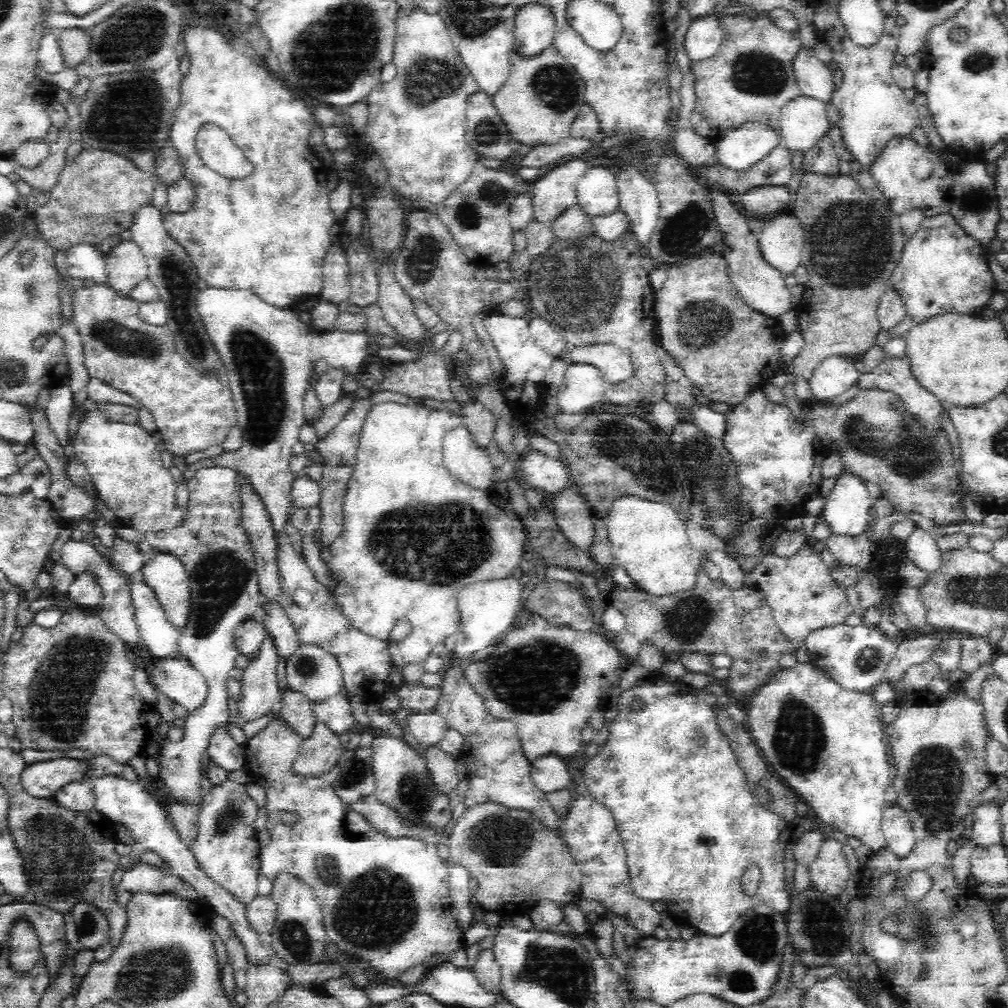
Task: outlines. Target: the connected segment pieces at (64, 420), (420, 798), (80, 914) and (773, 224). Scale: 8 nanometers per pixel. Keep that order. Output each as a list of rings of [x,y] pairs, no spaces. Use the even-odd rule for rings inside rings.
[[[58,386],[58,388],[52,388],[50,392],[50,402],[44,410],[46,418],[48,418],[48,424],[52,428],[52,432],[58,436],[58,442],[60,446],[68,446],[70,440],[68,440],[68,420],[70,420],[70,412],[72,412],[72,392],[70,392],[70,386]]]
[[[380,734],[372,742],[372,758],[374,758],[374,796],[378,802],[388,806],[396,816],[410,828],[434,830],[436,836],[446,840],[448,828],[454,822],[454,806],[446,792],[434,784],[432,772],[428,770],[426,758],[416,752],[408,742],[398,734]]]
[[[80,904],[72,910],[72,914],[78,924],[78,948],[82,952],[102,948],[102,944],[112,938],[112,926],[102,908],[94,904]]]
[[[792,212],[764,218],[764,228],[758,240],[764,258],[782,274],[794,274],[798,264],[802,264],[806,234],[802,222],[798,222]]]

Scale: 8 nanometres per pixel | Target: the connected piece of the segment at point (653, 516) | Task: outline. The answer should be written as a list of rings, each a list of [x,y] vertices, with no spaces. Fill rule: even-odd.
[[[622,496],[614,502],[604,522],[616,562],[614,566],[622,568],[640,592],[648,596],[670,596],[692,590],[698,582],[698,570],[704,566],[706,554],[692,548],[684,522],[672,506],[636,496]]]

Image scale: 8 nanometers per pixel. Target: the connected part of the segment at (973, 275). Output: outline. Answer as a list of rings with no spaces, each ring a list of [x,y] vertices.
[[[950,214],[932,216],[920,224],[918,232],[908,238],[900,264],[890,282],[904,296],[908,316],[914,318],[914,324],[942,312],[980,316],[980,312],[990,306],[992,296],[998,292],[998,284],[982,244],[972,240]]]

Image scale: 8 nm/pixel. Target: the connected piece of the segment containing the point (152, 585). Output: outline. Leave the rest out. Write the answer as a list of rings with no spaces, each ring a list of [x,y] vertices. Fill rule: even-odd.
[[[154,552],[152,560],[142,566],[142,580],[154,592],[154,598],[164,608],[168,622],[182,630],[190,616],[190,576],[174,554]]]

